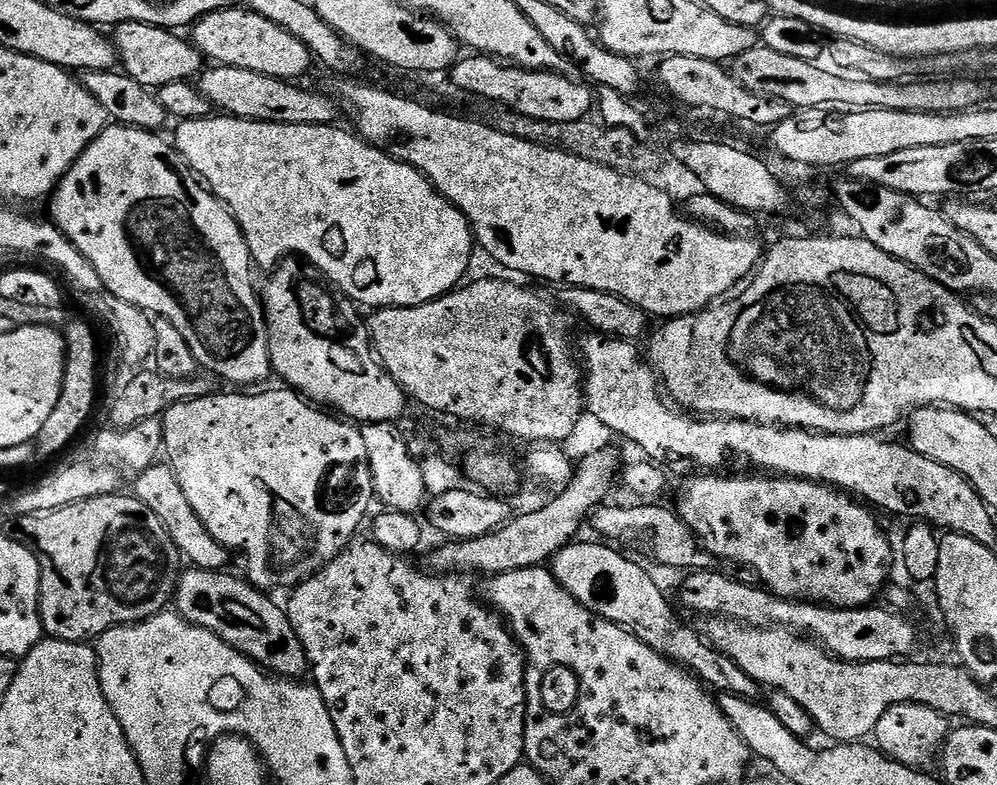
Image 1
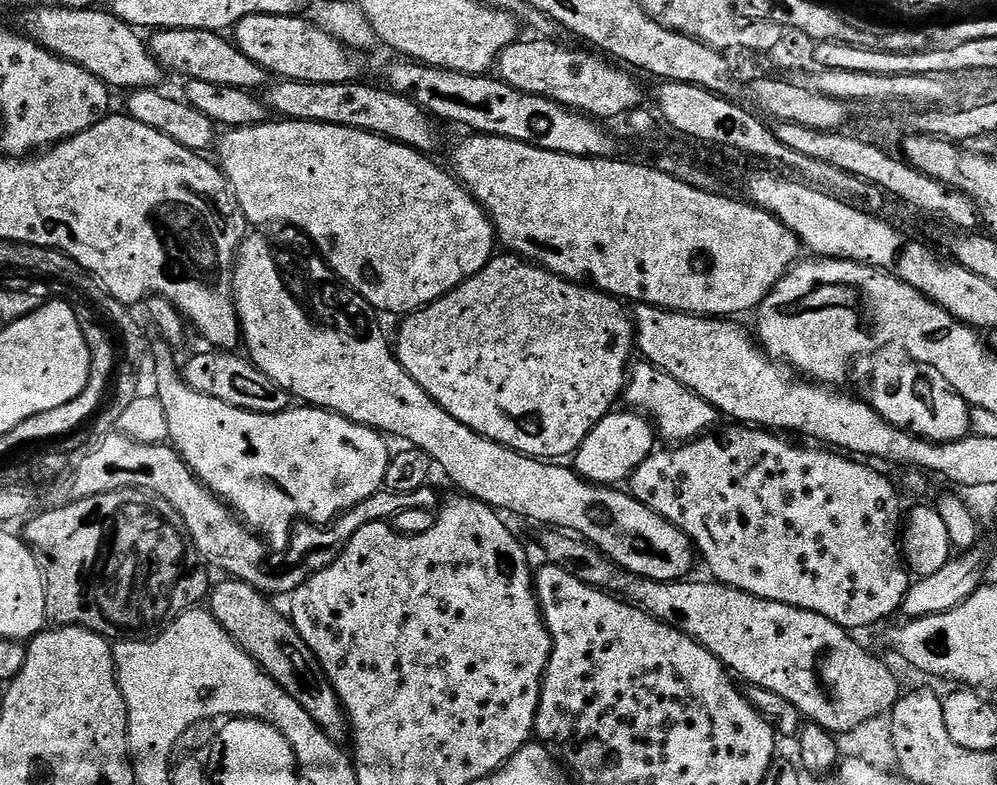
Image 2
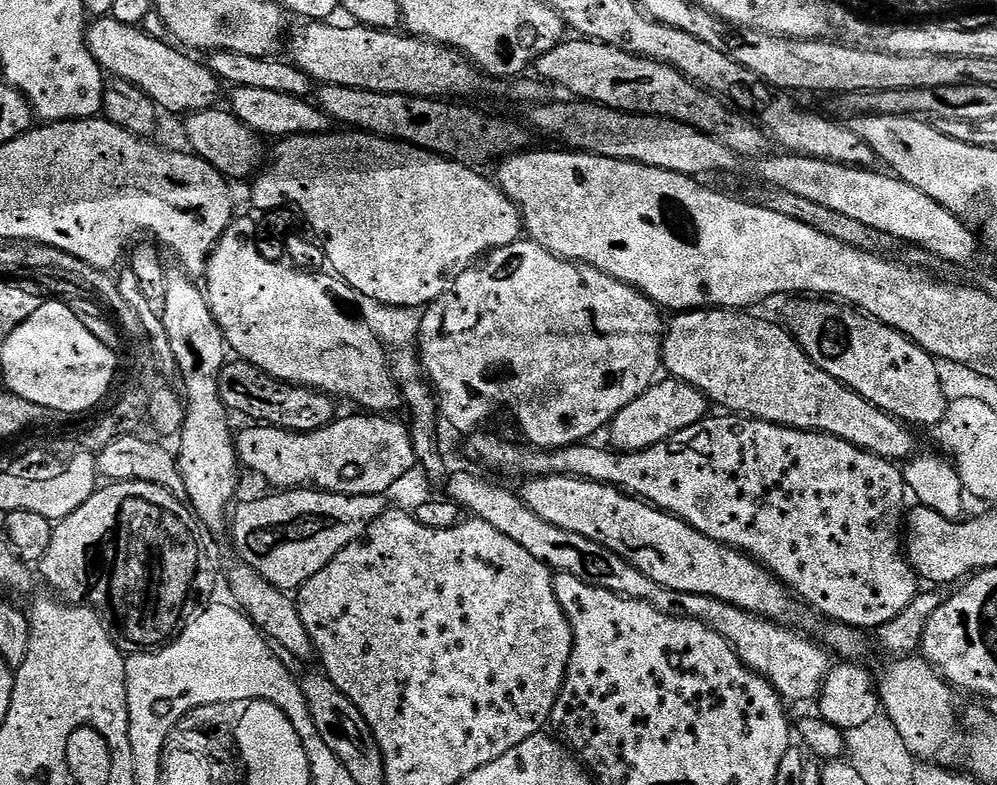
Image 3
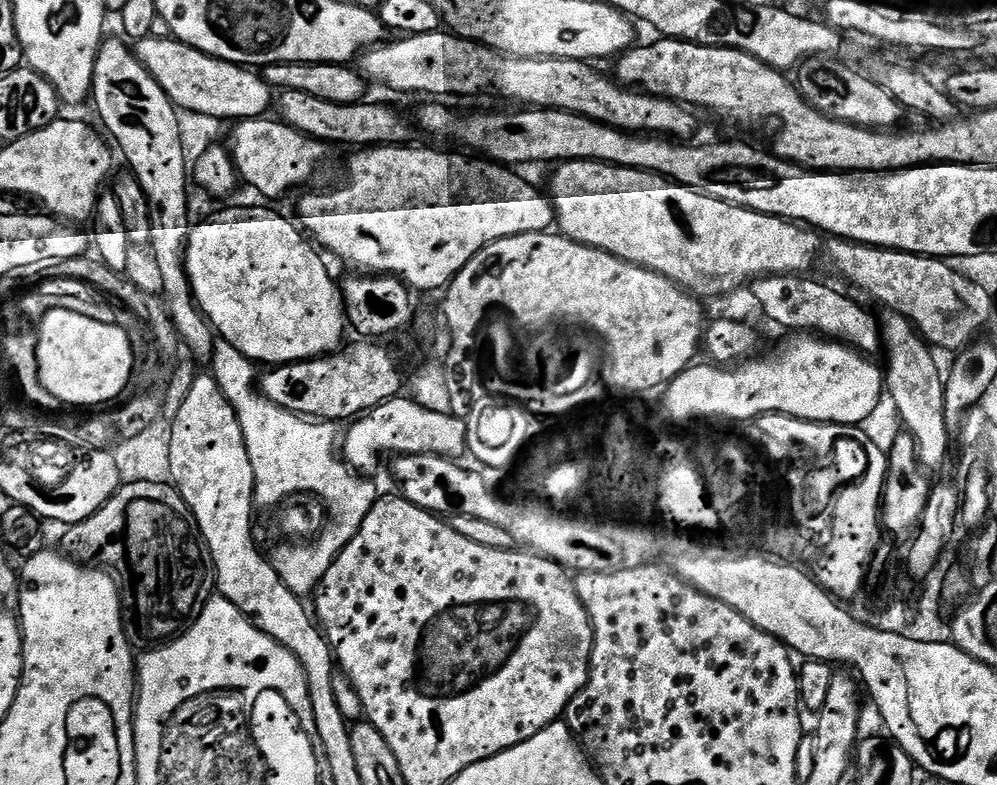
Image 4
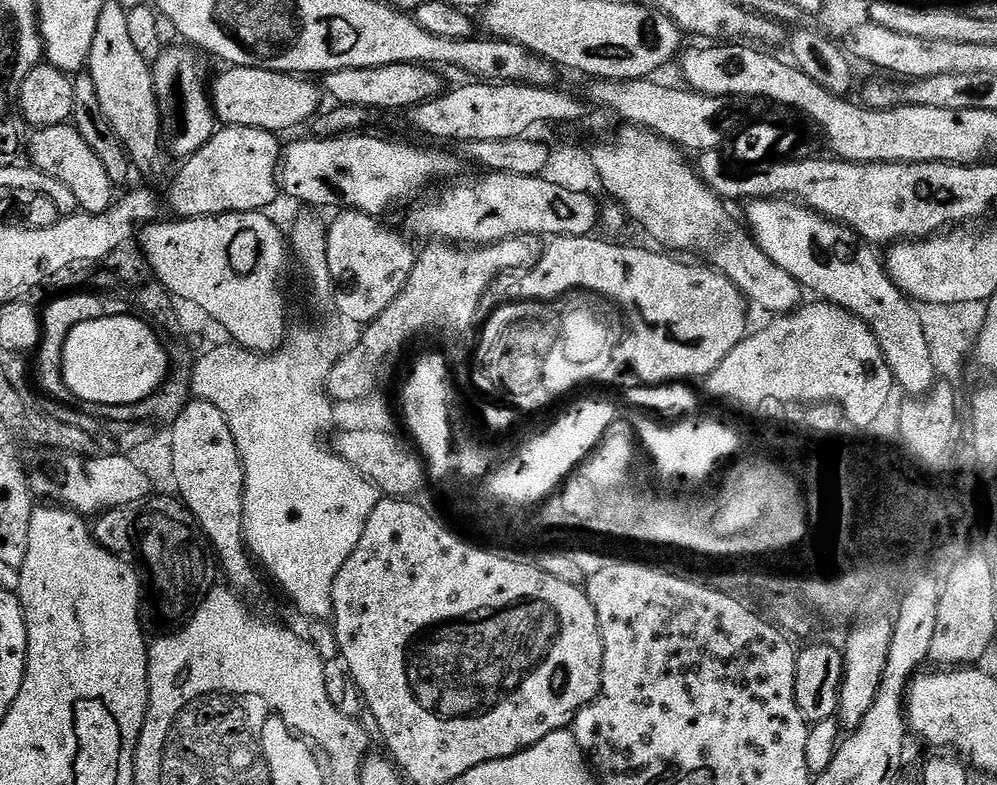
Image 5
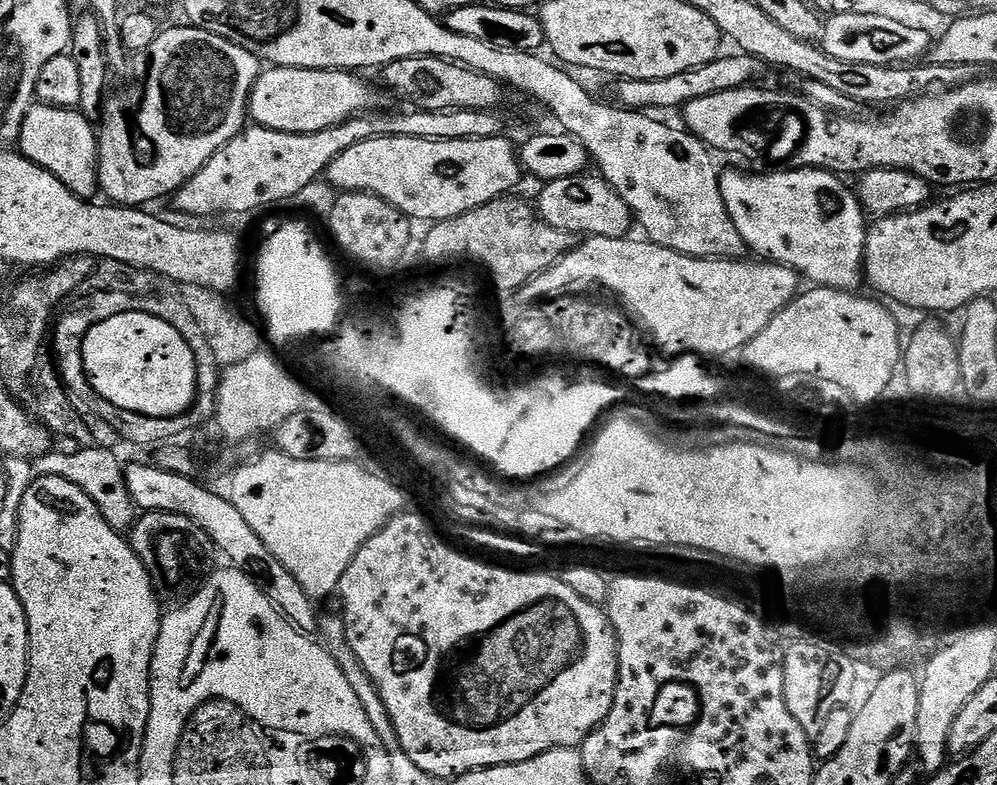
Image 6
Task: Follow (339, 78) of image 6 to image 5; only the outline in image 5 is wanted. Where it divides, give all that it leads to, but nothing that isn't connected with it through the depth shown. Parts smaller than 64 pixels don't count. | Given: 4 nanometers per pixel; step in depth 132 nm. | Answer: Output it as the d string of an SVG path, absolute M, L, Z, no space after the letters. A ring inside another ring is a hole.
M229 67L228 72L224 72L220 77L213 79L210 84L210 95L212 97L212 111L215 112L217 121L221 125L227 126L229 124L237 124L238 126L250 126L251 128L261 128L262 130L266 130L267 132L274 132L277 134L285 134L284 132L288 132L291 128L296 128L299 124L307 125L309 121L313 119L321 111L320 108L320 96L322 100L322 92L319 87L316 88L311 84L311 79L305 78L300 74L293 74L291 72L271 72L270 70L262 70L261 68L233 68Z

